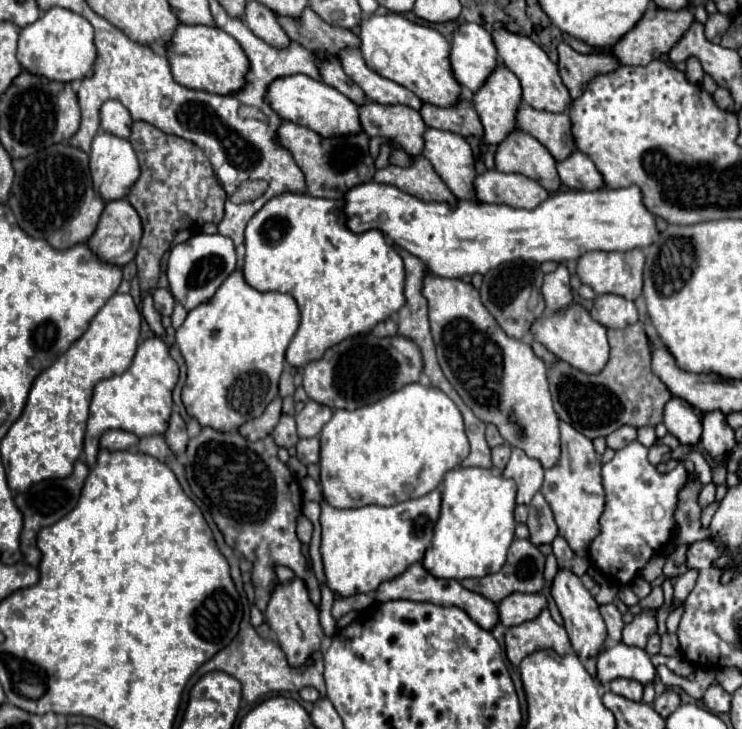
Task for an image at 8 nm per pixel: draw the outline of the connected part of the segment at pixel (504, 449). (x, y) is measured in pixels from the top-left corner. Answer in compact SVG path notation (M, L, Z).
M501 444L501 446L495 446L493 450L491 450L491 456L493 456L493 466L497 466L497 468L505 468L505 464L507 464L507 460L509 460L509 454L511 454L511 448L507 446L507 444Z

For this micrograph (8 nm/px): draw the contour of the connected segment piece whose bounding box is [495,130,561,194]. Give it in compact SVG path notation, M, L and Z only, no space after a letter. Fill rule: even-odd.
M515 130L509 134L495 152L495 166L499 172L519 172L539 182L547 192L561 188L557 174L557 162L551 152L539 144L533 136Z

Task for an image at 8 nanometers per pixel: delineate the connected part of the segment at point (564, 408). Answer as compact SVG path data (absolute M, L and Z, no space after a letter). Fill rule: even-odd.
M643 322L623 330L607 330L611 358L601 374L583 374L567 362L549 368L549 388L555 412L587 438L607 436L621 426L657 426L663 422L663 408L671 400L667 386L651 370L651 346Z

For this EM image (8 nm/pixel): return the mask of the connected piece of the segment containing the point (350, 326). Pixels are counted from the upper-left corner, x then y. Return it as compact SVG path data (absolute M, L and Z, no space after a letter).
M285 192L271 198L245 228L247 254L243 262L243 276L247 278L247 284L263 292L291 294L299 304L301 324L285 354L285 360L293 368L301 368L307 362L319 360L327 348L339 344L345 338L371 332L375 324L387 320L405 304L405 268L401 256L385 242L385 236L379 230L369 230L365 234L353 234L347 230L341 208L341 200Z

